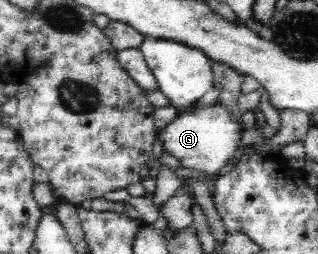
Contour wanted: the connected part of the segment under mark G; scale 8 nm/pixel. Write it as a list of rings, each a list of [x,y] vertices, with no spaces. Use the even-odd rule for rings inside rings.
[[[212,105],[210,108],[183,110],[173,122],[158,130],[157,138],[167,158],[176,159],[182,168],[205,172],[208,181],[212,181],[217,172],[234,158],[242,139],[240,132],[237,121],[227,111]]]

